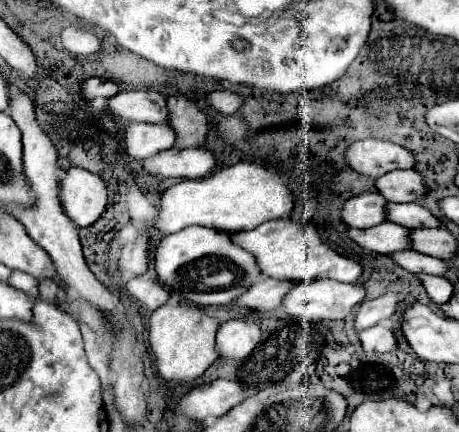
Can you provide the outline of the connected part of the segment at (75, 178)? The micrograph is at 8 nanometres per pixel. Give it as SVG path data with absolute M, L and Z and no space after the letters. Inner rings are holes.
M71 167L61 181L61 201L77 227L89 227L107 207L105 181L81 167Z

